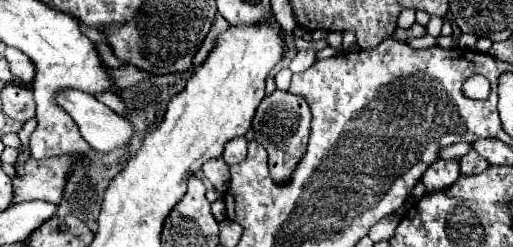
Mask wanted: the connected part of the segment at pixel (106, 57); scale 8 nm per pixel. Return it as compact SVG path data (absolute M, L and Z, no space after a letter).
M96 43L94 46L96 46L99 52L102 63L107 68L119 68L125 65L122 61L118 60L116 56L114 56L110 46L108 46L106 43Z

